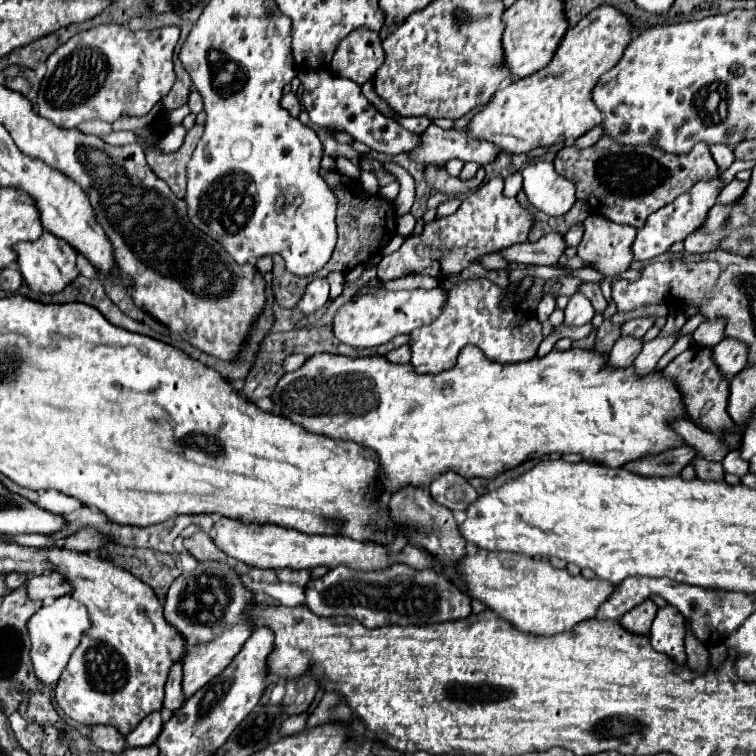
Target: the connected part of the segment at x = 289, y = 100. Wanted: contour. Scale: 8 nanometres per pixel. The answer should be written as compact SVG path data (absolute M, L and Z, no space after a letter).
M288 93L288 95L284 95L284 97L282 97L282 107L284 107L292 117L298 117L298 115L300 115L300 111L302 111L300 101L296 99L296 95L294 95L294 93Z

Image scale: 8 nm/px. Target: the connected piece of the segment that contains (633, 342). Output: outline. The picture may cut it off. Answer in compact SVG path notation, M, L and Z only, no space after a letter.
M622 335L612 351L610 351L610 365L614 367L628 367L634 363L634 359L638 357L640 349L642 349L642 339L636 339L636 337L628 337L628 335Z

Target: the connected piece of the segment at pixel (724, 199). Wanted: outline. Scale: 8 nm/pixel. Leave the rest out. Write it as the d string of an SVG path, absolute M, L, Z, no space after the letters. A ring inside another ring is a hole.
M732 179L720 193L718 197L718 203L720 205L734 205L742 195L744 195L744 189L748 187L748 181L738 181L738 179Z

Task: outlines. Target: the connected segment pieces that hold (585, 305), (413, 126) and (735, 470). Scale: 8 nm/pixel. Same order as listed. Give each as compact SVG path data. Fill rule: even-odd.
M574 293L564 311L566 311L566 321L564 321L566 325L584 325L590 323L594 317L594 307L582 293Z
M402 117L400 125L412 133L424 133L424 129L428 129L428 125L432 123L432 119L428 117Z
M730 450L726 461L724 461L722 465L724 465L724 469L727 473L732 473L739 477L749 472L749 463L742 459L738 450Z

